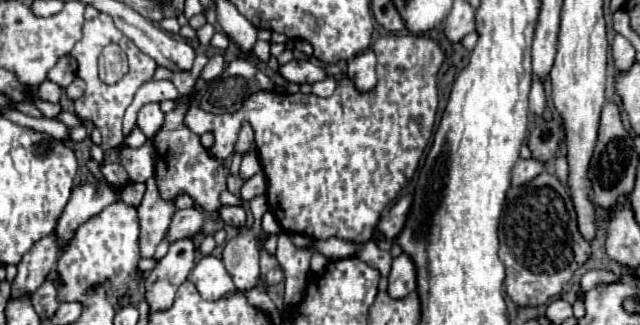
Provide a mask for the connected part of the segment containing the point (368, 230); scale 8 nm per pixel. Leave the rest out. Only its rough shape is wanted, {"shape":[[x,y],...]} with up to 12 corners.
{"shape":[[427,34],[371,48],[329,98],[197,106],[217,160],[253,126],[289,234],[371,240],[419,166],[449,54]]}

